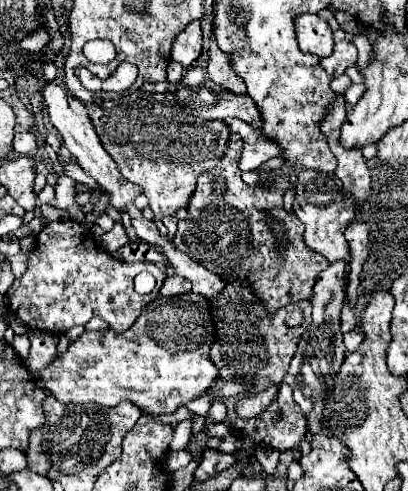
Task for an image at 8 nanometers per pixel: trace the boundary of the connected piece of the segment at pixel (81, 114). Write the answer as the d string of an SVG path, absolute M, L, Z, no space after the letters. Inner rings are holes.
M54 81L44 85L42 97L44 97L46 109L48 109L48 115L50 115L50 123L60 131L60 135L62 135L64 145L68 147L68 151L76 157L78 165L80 165L100 187L108 189L108 193L110 193L110 203L112 203L118 211L122 211L124 203L130 203L130 201L136 199L142 191L140 191L140 187L136 187L134 183L128 183L128 181L120 175L120 171L118 171L116 163L112 161L112 157L106 155L102 143L100 143L100 139L98 139L98 135L96 135L96 131L94 131L94 125L92 125L92 121L90 121L90 117L88 117L88 111L86 111L86 107L84 107L84 103L80 103L78 99L68 97L68 95L66 95L66 89L60 87L60 85L54 83Z

